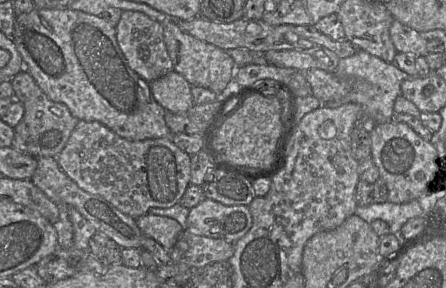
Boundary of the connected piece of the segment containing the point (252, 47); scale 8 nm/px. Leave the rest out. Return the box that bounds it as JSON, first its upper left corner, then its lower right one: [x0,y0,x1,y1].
[177,17,315,54]

